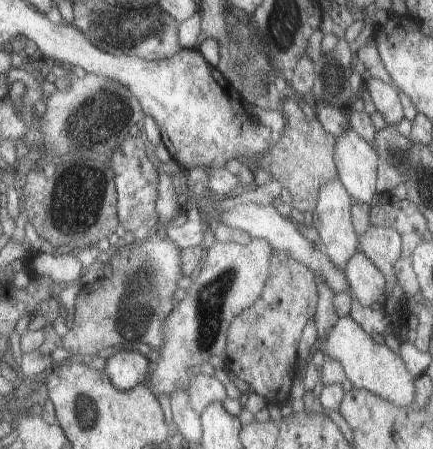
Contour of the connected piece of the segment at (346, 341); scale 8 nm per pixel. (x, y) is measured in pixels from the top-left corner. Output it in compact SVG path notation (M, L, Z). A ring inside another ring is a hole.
M348 313L346 317L340 317L338 323L334 325L334 329L330 331L328 339L322 343L316 341L314 351L322 351L324 357L332 357L338 359L346 371L348 381L352 383L354 389L368 389L374 395L382 397L384 401L406 409L406 407L414 407L414 393L416 393L416 375L412 375L402 357L398 353L394 353L392 349L388 349L384 343L374 343L370 339L370 335L364 333L364 329L354 321L354 317Z

